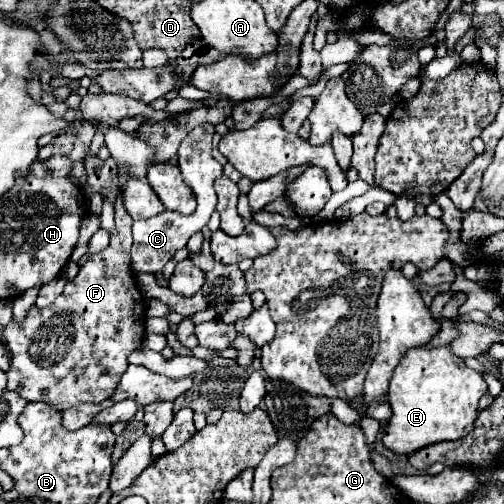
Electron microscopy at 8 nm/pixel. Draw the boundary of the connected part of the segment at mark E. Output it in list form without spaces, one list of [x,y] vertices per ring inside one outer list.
[[[447,346],[411,348],[397,364],[389,380],[389,404],[393,416],[385,426],[383,444],[397,454],[411,454],[443,440],[459,440],[473,430],[477,402],[487,394],[481,372],[465,366]]]

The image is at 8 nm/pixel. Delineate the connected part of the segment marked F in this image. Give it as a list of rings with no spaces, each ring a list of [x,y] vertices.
[[[121,194],[115,202],[115,224],[117,232],[111,236],[107,250],[93,254],[81,268],[75,280],[65,284],[63,294],[49,306],[33,306],[23,322],[11,322],[3,330],[3,342],[11,352],[11,366],[7,370],[7,388],[17,392],[29,402],[45,402],[51,408],[63,412],[81,402],[101,402],[107,400],[115,386],[119,384],[121,374],[127,370],[129,354],[137,350],[145,336],[145,298],[137,288],[137,282],[131,274],[131,216],[123,208]]]

